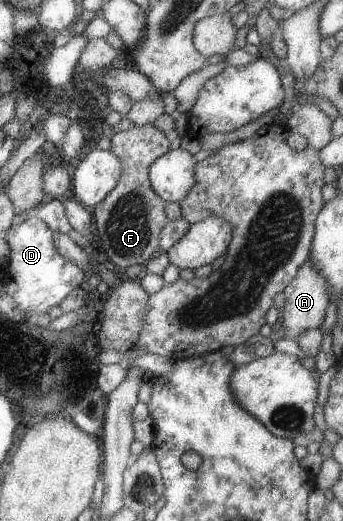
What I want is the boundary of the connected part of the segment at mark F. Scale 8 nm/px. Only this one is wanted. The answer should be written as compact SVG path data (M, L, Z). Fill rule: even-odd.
M152 123L115 132L110 138L109 152L120 160L121 174L111 192L90 211L108 261L123 270L132 265L142 267L161 252L157 240L161 228L167 224L166 202L152 190L148 170L159 156L169 150L168 143L163 132Z

